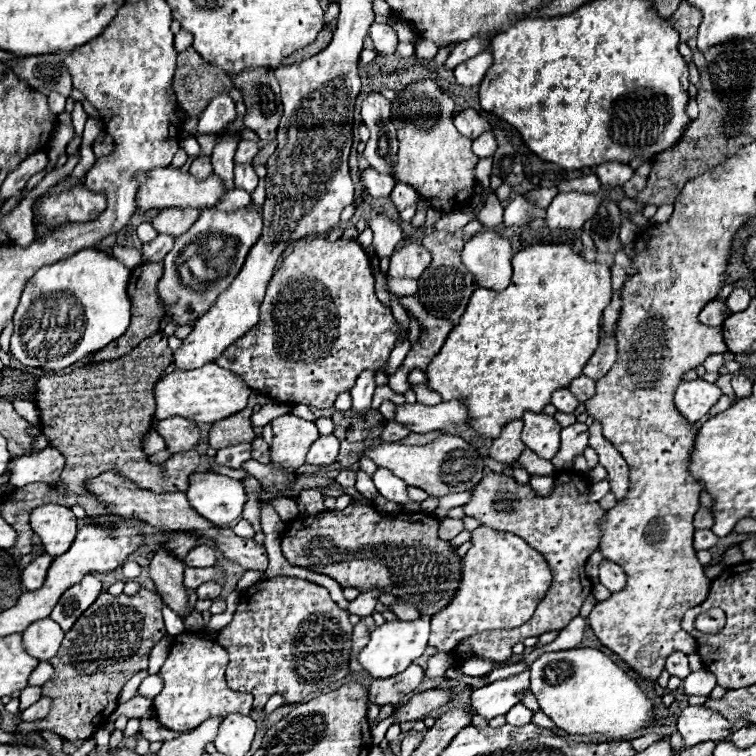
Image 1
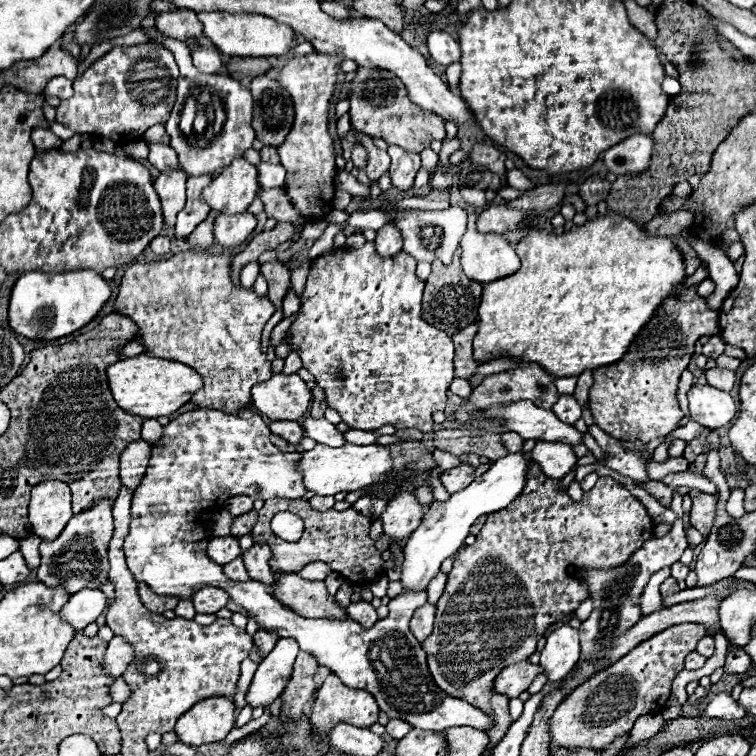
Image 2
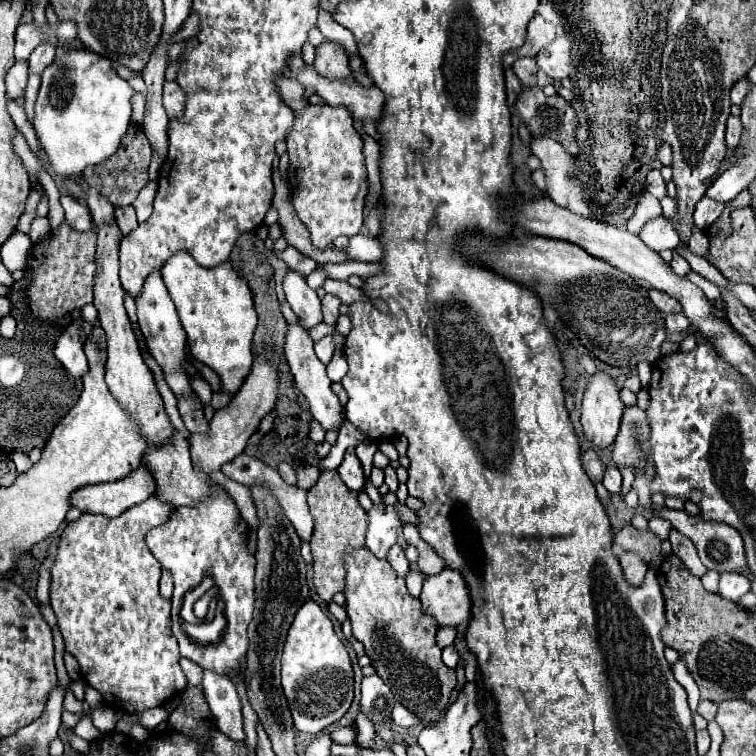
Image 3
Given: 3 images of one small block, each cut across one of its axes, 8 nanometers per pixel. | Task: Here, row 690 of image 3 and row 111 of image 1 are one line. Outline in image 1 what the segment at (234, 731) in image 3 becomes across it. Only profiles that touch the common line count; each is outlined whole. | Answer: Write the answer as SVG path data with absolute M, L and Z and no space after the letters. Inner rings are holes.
M222 94L222 96L216 96L202 112L198 120L198 132L220 134L222 130L228 130L234 120L236 120L236 106L228 94Z

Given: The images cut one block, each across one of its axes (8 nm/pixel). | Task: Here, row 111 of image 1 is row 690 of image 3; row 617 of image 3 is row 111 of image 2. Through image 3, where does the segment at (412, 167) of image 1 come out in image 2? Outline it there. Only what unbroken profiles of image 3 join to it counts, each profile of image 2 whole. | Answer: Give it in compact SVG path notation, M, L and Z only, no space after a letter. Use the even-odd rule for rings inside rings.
M358 66L356 76L350 82L348 100L350 100L348 114L350 114L350 122L354 130L368 134L372 138L382 138L388 144L402 146L404 150L422 152L424 148L430 146L432 140L444 140L446 136L444 120L412 104L400 78L396 78L388 70Z

